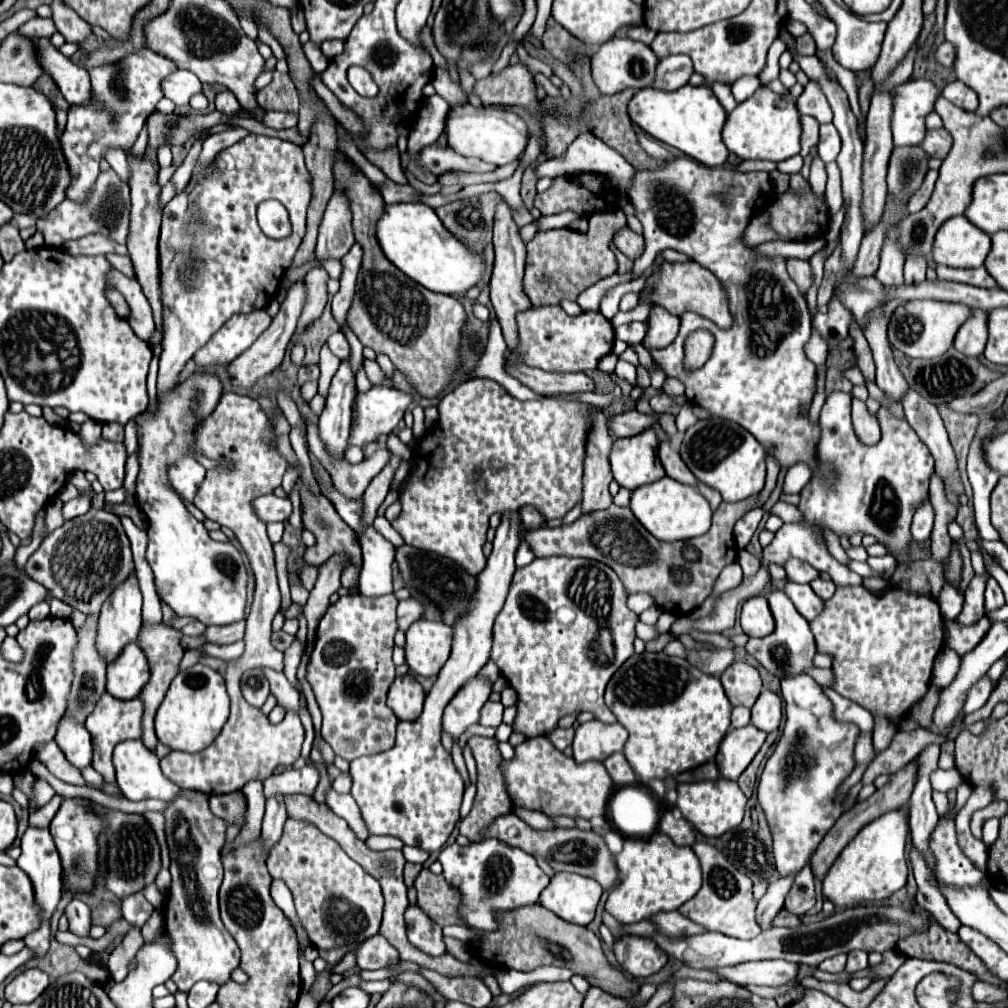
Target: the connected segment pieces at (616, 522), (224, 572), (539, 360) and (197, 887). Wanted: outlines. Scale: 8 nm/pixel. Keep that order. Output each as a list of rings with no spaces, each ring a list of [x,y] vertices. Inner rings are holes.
[[[758,495],[738,503],[722,501],[720,507],[712,515],[712,527],[708,533],[678,541],[678,543],[662,543],[650,535],[642,523],[634,517],[630,507],[610,505],[604,511],[584,513],[578,521],[562,527],[540,527],[536,531],[524,533],[524,541],[530,545],[536,557],[550,555],[566,555],[566,557],[588,557],[610,565],[618,577],[622,579],[628,593],[650,593],[656,599],[656,605],[662,611],[670,611],[676,617],[684,617],[690,611],[698,609],[702,601],[712,593],[714,583],[720,571],[736,561],[736,541],[732,539],[734,523],[758,507]]]
[[[200,373],[192,375],[186,383],[172,389],[168,395],[158,395],[160,407],[156,415],[150,415],[148,411],[138,417],[138,441],[140,441],[140,473],[136,481],[136,503],[148,517],[148,551],[146,559],[154,571],[154,583],[160,601],[168,603],[178,615],[182,617],[194,617],[202,621],[204,625],[230,625],[236,621],[242,621],[246,617],[246,585],[248,585],[248,567],[244,563],[244,555],[240,549],[232,543],[220,543],[210,539],[206,527],[188,513],[180,497],[172,491],[172,485],[166,477],[166,469],[172,461],[176,461],[180,455],[188,455],[190,445],[190,431],[208,417],[218,399],[222,395],[222,383],[216,375]]]
[[[530,307],[518,315],[520,347],[510,353],[510,359],[522,361],[530,367],[538,367],[552,373],[578,373],[596,369],[598,361],[612,351],[614,329],[602,313],[582,313],[570,317],[562,307]]]
[[[184,791],[182,797],[174,799],[170,807],[164,811],[166,815],[166,839],[170,847],[170,873],[172,873],[172,887],[170,887],[170,899],[168,899],[168,911],[172,911],[174,921],[166,923],[166,933],[170,941],[170,949],[174,957],[178,959],[178,969],[172,975],[172,981],[178,985],[178,991],[189,993],[190,987],[196,981],[208,979],[218,985],[224,985],[230,981],[230,975],[240,965],[240,951],[234,943],[232,935],[224,929],[218,913],[218,889],[222,883],[222,863],[220,863],[220,849],[226,843],[226,827],[224,819],[218,819],[208,809],[208,795],[198,791]],[[186,825],[188,835],[178,835],[178,827]]]

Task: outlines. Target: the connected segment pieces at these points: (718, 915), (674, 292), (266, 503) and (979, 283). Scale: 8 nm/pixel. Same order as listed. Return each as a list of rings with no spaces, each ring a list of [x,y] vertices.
[[[694,843],[694,853],[700,859],[702,865],[702,889],[686,901],[678,911],[692,919],[694,923],[702,923],[708,931],[718,931],[728,937],[738,937],[738,939],[752,939],[760,935],[760,927],[754,919],[754,909],[756,903],[752,901],[752,881],[748,875],[740,873],[716,847],[708,843]]]
[[[686,261],[686,263],[660,263],[660,273],[654,273],[648,277],[644,291],[650,299],[652,305],[664,307],[670,311],[670,315],[682,315],[684,311],[694,311],[710,321],[714,321],[718,327],[730,327],[732,325],[732,315],[728,311],[726,303],[726,293],[720,285],[720,281],[710,273],[706,267],[702,267],[696,261]]]
[[[262,495],[252,501],[254,511],[258,519],[264,523],[274,523],[274,521],[284,521],[292,513],[292,503],[290,499],[278,499],[276,495]]]
[[[936,265],[936,273],[940,279],[946,279],[946,281],[958,281],[958,283],[974,285],[974,287],[996,287],[996,281],[988,275],[986,267],[954,269],[946,265]]]

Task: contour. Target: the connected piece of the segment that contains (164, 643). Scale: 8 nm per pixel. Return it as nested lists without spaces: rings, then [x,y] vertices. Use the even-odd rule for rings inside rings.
[[[164,623],[154,625],[154,627],[142,627],[142,629],[140,629],[138,643],[140,643],[140,647],[144,649],[146,657],[150,659],[148,663],[150,663],[150,673],[152,673],[148,685],[146,685],[146,687],[142,689],[142,693],[140,693],[140,699],[144,701],[144,707],[146,707],[142,741],[144,741],[146,747],[150,747],[150,749],[154,749],[156,743],[158,743],[158,739],[156,739],[156,735],[154,735],[154,715],[156,715],[156,709],[158,709],[158,705],[162,703],[162,699],[164,699],[164,695],[166,695],[166,691],[168,691],[168,685],[170,685],[172,679],[176,677],[180,659],[182,659],[182,655],[184,655],[184,649],[180,647],[180,637],[182,637],[180,631],[164,625]]]

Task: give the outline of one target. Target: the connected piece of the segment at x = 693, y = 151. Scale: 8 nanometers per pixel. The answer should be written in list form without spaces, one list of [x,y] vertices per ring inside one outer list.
[[[684,85],[676,91],[662,91],[654,87],[638,89],[628,105],[628,115],[638,127],[642,127],[642,131],[652,135],[654,139],[676,147],[678,151],[706,167],[722,167],[728,161],[730,151],[722,141],[726,111],[714,97],[712,89],[706,85]]]

